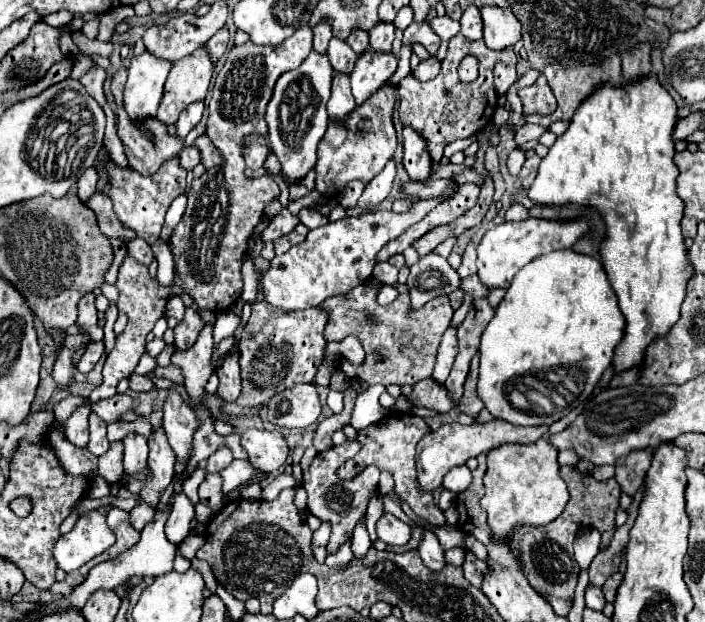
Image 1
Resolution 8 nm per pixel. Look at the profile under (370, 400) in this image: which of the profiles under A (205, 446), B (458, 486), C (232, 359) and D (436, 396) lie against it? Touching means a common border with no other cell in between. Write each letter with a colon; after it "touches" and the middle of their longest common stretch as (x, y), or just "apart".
A: apart
B: apart
C: apart
D: apart

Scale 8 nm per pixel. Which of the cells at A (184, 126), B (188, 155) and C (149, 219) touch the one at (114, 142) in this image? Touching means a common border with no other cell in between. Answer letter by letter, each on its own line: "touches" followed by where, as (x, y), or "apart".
A: apart
B: apart
C: touches (117, 163)

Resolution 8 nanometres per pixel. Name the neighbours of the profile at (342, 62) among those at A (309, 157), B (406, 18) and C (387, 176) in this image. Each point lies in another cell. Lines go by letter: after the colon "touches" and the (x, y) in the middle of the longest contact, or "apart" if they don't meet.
A: touches (330, 62)
B: apart
C: apart

